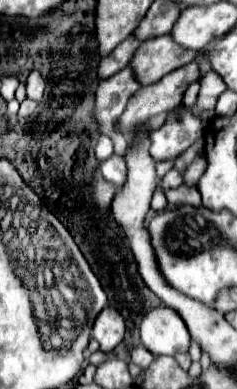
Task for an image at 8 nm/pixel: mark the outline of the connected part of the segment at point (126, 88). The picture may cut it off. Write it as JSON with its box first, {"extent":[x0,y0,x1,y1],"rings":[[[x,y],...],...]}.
{"extent":[95,68,139,154],"rings":[[[123,68],[99,82],[95,90],[95,120],[99,124],[99,132],[107,134],[115,144],[115,154],[123,154],[129,136],[117,130],[119,114],[123,114],[127,100],[139,90],[137,80],[133,78],[131,68]]]}

